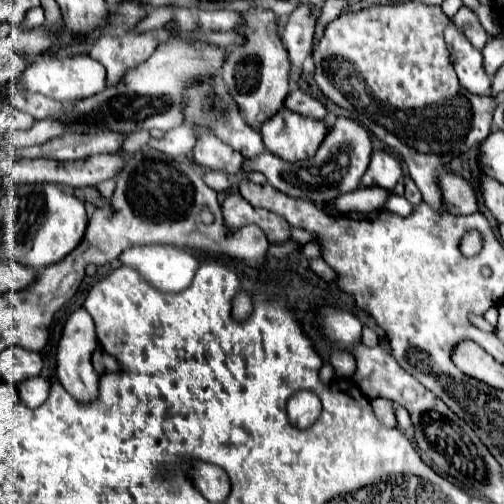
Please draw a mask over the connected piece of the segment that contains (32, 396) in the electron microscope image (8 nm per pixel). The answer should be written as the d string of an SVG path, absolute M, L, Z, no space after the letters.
M41 376L27 378L27 380L23 380L23 382L17 384L17 392L19 392L21 402L23 402L27 408L39 408L39 406L47 400L49 382L43 380Z

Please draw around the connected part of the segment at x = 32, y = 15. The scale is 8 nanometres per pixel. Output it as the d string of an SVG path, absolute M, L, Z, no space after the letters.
M31 8L25 12L25 20L21 26L29 26L29 28L39 28L43 24L43 10L41 8Z

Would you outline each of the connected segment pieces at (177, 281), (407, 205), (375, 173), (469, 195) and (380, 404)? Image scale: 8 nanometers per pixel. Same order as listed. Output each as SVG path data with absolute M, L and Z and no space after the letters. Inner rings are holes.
M131 246L119 256L119 262L133 266L161 292L185 290L199 268L195 256L175 246Z
M391 192L389 200L387 200L387 204L385 204L385 210L391 210L391 212L401 214L401 216L409 216L409 214L413 212L413 208L415 208L415 206L413 206L409 200L399 198L399 196L395 196L393 192Z
M375 150L371 156L371 164L363 176L363 184L393 190L401 176L403 176L401 162L393 154L385 152L385 150L383 152Z
M441 172L437 186L443 194L443 204L451 214L473 214L477 212L477 198L473 188L461 176L451 172Z
M375 398L375 400L371 400L371 408L373 408L375 416L387 428L395 428L397 426L397 420L395 420L395 414L393 414L393 402L391 400L387 400L387 398Z

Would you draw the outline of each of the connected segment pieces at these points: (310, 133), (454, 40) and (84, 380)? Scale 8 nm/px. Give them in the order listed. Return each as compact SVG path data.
M279 110L273 118L263 122L265 148L285 162L303 162L311 158L319 142L327 134L327 122L299 118L291 110Z
M447 26L445 44L451 52L451 64L459 76L459 82L473 94L491 94L493 78L483 70L481 52L475 46L471 46L471 42L457 30L457 26Z
M80 307L67 318L67 322L63 326L63 332L61 332L61 340L57 344L57 354L55 354L59 382L79 402L89 402L97 394L99 376L93 372L93 366L91 366L91 354L93 354L95 348L97 348L95 324L91 320L91 315L83 307Z

